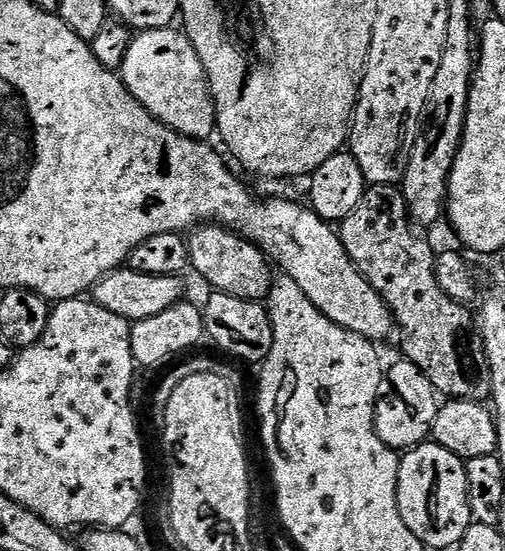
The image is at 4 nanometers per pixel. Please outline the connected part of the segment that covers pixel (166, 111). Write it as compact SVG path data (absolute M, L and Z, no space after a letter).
M171 26L138 32L128 46L128 54L122 63L120 75L130 95L136 97L156 119L164 122L172 130L190 136L193 140L209 141L215 135L214 100L210 97L210 87L206 81L204 66L200 66L200 58L192 42L186 37L185 31Z

